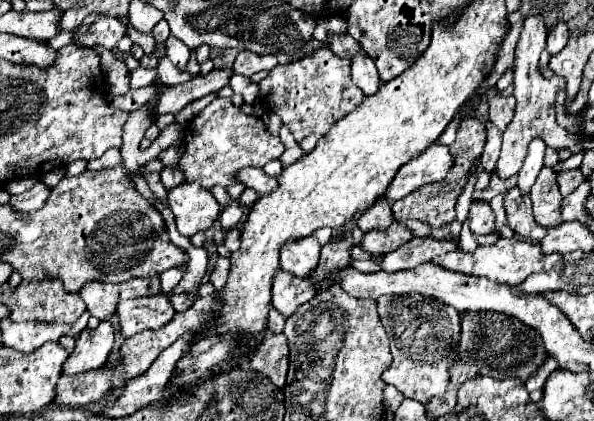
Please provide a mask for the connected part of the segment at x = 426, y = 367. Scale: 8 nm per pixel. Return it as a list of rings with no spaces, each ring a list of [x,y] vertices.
[[[381,296],[375,300],[377,314],[391,340],[393,362],[383,372],[383,382],[395,386],[405,398],[425,404],[433,396],[441,396],[449,384],[451,360],[457,356],[461,318],[455,308],[431,296]]]

